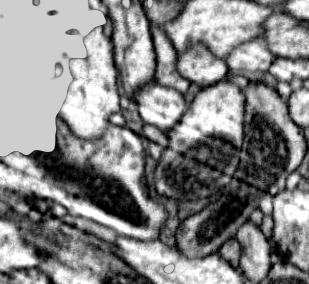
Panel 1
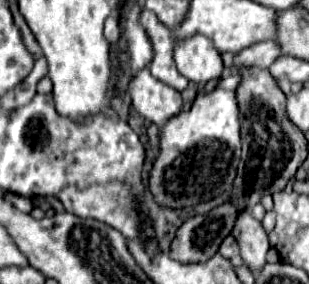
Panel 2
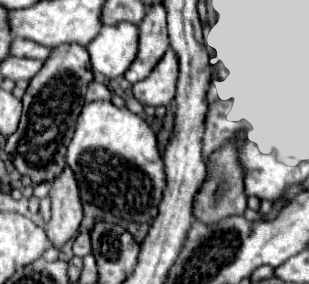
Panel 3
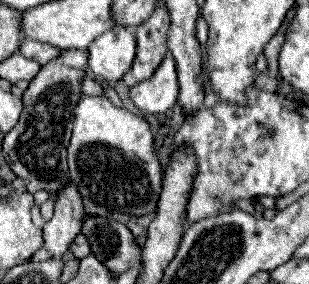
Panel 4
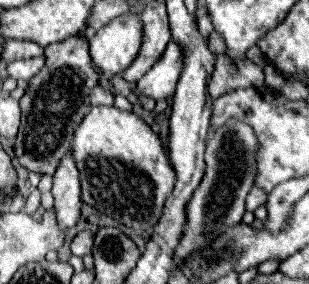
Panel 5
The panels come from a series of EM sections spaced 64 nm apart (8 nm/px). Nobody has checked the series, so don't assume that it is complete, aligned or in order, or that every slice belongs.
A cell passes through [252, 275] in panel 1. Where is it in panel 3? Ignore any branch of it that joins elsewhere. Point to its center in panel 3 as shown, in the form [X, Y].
[67, 206]

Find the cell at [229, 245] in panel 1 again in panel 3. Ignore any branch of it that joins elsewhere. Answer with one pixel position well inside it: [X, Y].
[82, 246]

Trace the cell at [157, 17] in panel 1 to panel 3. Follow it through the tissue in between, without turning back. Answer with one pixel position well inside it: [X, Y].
[123, 6]

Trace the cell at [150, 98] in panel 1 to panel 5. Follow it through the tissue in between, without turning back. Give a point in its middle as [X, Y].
[160, 82]

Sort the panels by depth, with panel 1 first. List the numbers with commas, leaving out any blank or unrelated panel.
1, 2, 4, 3, 5

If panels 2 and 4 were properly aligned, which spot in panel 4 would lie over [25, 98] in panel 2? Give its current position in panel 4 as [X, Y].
[283, 98]

